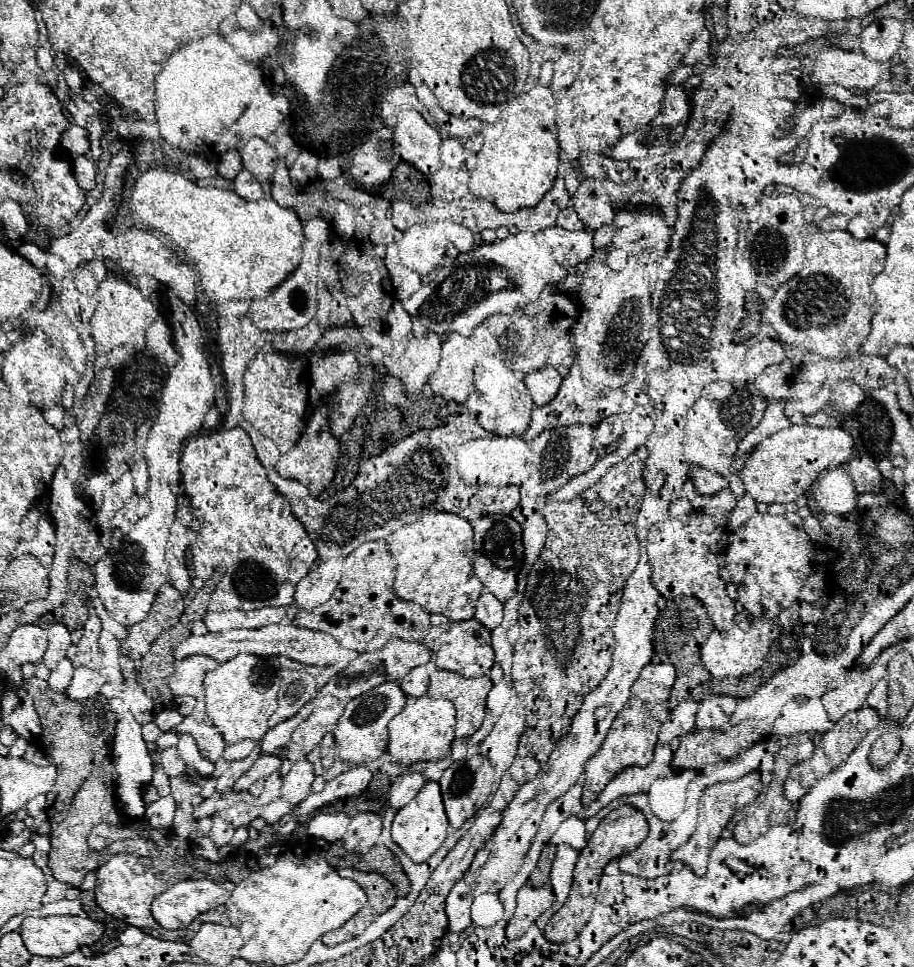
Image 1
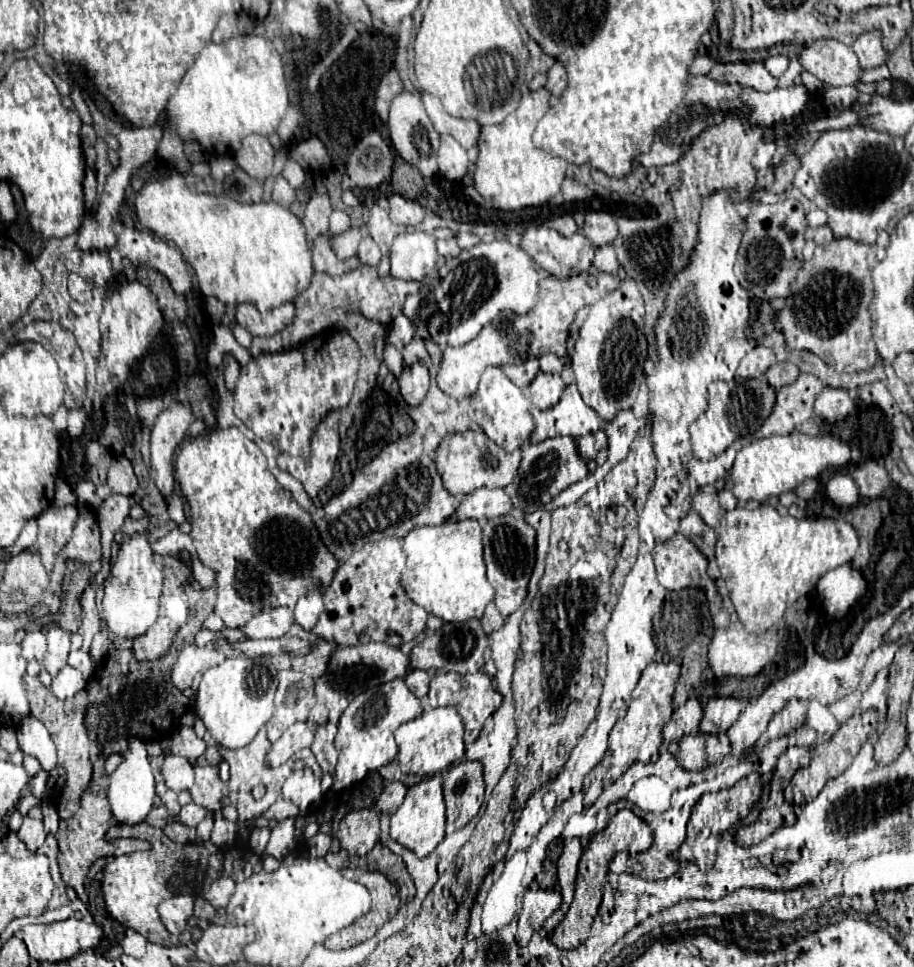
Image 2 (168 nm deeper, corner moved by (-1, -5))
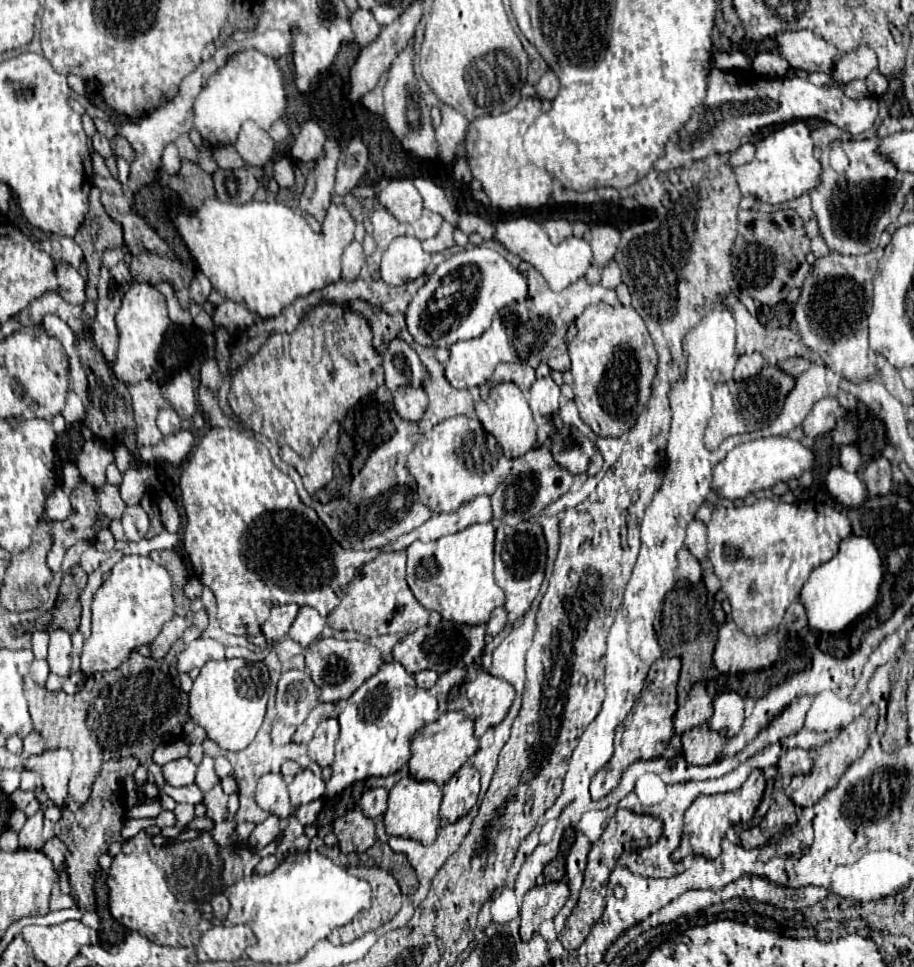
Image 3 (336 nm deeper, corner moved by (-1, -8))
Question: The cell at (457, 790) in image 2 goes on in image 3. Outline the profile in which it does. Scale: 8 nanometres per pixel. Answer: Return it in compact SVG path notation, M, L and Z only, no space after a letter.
M462 765L448 783L444 783L444 799L440 807L440 817L454 823L462 819L478 801L480 793L480 773L472 765Z

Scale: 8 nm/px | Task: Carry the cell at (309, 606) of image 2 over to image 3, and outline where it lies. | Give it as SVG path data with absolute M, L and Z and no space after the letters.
M304 605L300 607L290 631L288 631L288 637L292 637L294 641L298 641L300 645L308 647L312 641L316 641L324 629L324 619L320 617L320 613L310 607L310 605Z

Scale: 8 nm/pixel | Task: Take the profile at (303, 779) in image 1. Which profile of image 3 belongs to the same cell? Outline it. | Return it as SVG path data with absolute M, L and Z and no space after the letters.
M304 769L294 777L294 781L288 785L290 791L290 803L292 807L300 807L304 803L310 803L314 799L320 799L324 795L324 781L316 777L310 769Z

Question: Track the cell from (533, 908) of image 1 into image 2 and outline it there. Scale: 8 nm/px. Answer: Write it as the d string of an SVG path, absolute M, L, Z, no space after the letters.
M528 890L524 894L522 910L518 914L518 930L536 932L548 916L552 916L562 904L562 894L558 890Z

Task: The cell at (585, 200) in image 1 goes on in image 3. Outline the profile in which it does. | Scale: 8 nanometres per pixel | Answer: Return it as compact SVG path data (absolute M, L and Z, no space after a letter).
M594 225L590 229L590 247L598 267L604 267L616 253L620 243L620 231L612 225Z

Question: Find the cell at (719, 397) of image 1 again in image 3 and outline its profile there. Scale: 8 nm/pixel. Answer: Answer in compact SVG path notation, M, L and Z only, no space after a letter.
M768 365L756 377L752 377L750 381L740 381L738 387L736 387L736 383L718 383L712 391L714 417L710 419L710 423L706 427L706 437L704 437L706 449L712 451L726 437L732 437L732 435L738 435L738 433L758 431L764 425L772 423L780 413L780 405L778 405L774 393L782 393L782 403L784 403L788 391L792 387L794 387L794 377L782 373L778 367L768 367Z

